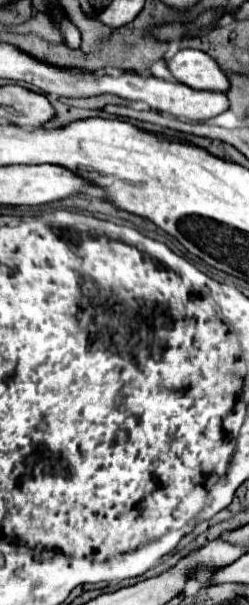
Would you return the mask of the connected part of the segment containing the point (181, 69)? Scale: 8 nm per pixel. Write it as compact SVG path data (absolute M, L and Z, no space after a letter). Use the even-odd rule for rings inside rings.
M178 50L166 64L182 84L194 90L224 94L230 90L230 82L220 66L200 50Z

